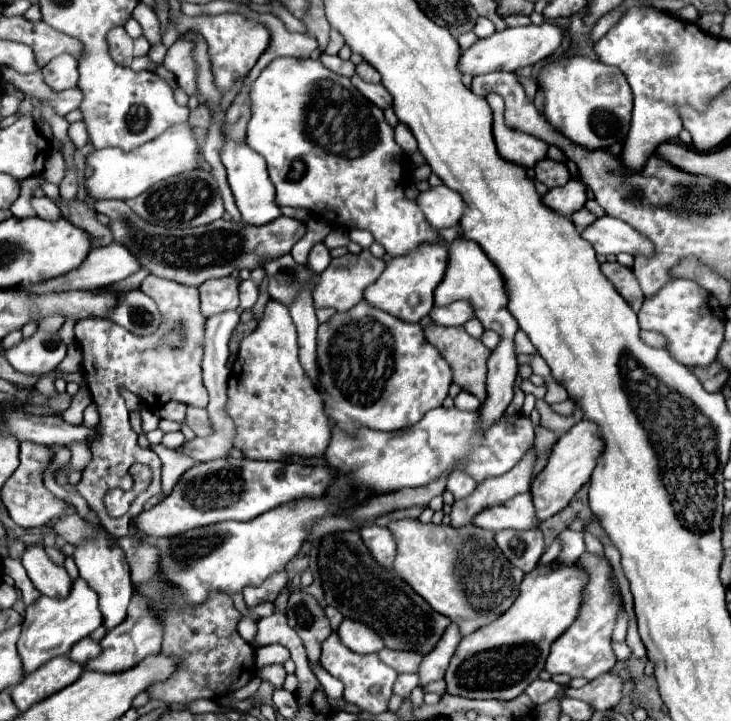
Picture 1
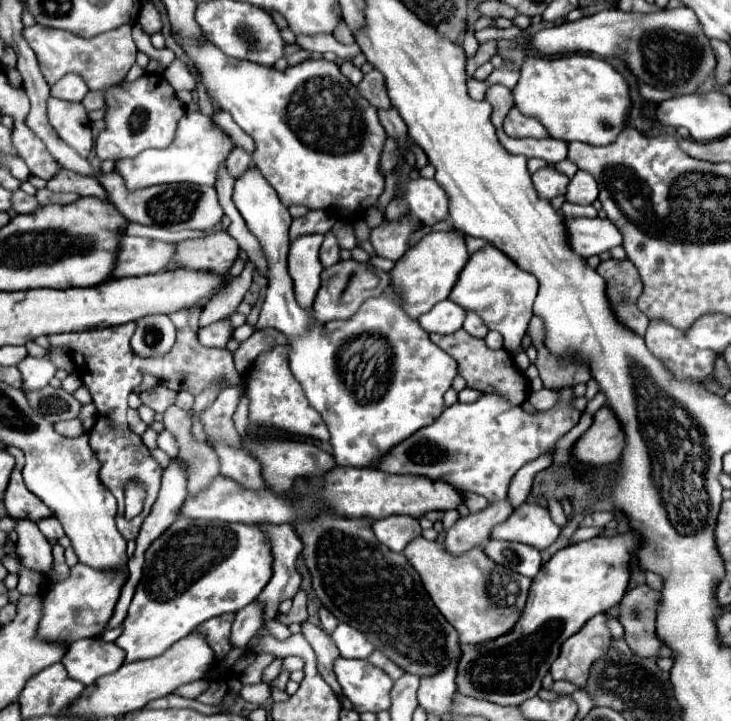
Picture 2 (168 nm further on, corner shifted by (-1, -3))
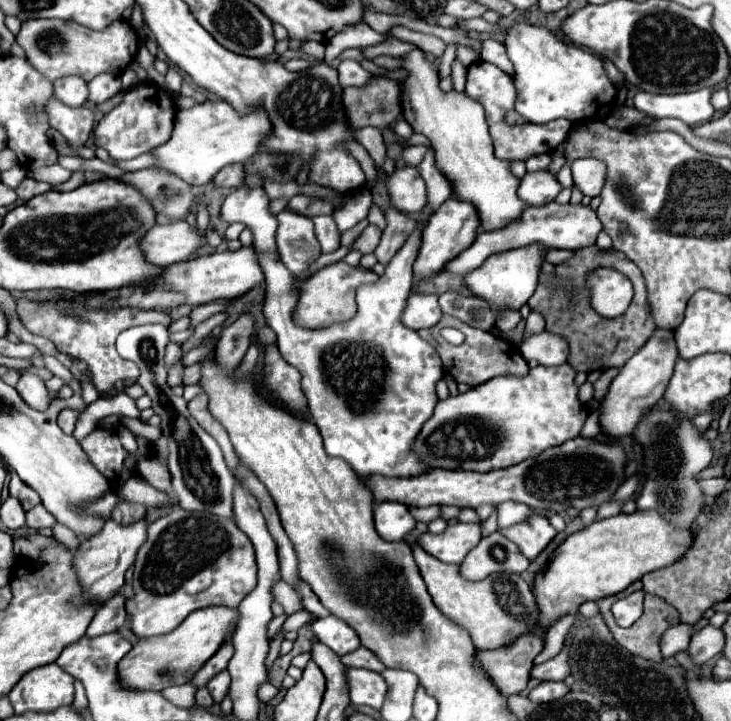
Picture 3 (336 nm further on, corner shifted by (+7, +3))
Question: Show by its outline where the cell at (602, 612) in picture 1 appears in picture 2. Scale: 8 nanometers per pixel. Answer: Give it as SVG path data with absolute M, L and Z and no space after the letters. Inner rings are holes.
M600 613L586 621L586 625L562 643L558 659L552 663L550 673L554 679L570 681L578 687L586 687L586 677L594 661L602 659L610 649L610 629L606 613Z

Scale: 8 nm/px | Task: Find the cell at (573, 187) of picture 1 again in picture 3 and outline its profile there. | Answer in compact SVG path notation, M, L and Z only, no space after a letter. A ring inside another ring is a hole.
M584 157L578 161L572 161L572 177L574 185L588 197L600 195L604 181L606 181L606 165L600 159Z

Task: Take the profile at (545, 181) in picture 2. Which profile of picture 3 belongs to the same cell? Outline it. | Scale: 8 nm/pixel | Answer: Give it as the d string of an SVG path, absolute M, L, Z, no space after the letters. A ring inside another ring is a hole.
M534 171L526 173L518 187L518 197L526 205L544 205L556 199L556 195L562 191L562 185L558 179L548 171Z

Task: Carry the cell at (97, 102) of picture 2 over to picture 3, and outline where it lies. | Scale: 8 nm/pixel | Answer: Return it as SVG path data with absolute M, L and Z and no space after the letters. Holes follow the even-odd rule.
M102 73L98 75L96 79L92 79L88 83L88 89L90 89L90 101L100 105L104 101L108 101L110 97L114 97L116 93L122 91L122 79L120 75L110 75L110 73Z

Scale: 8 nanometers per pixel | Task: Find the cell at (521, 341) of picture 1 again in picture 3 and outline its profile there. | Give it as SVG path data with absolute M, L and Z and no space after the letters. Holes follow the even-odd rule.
M596 245L578 249L568 261L556 265L554 275L562 281L562 287L554 289L552 285L538 285L528 305L532 307L532 311L538 311L544 315L546 331L558 333L568 339L570 343L568 363L576 371L590 373L596 369L622 367L656 331L654 319L650 319L650 307L646 307L646 283L642 279L642 271L638 271L638 267L634 267L634 263L630 263L620 251L614 251L614 249L604 251L604 249L598 249ZM596 267L614 267L624 275L628 275L634 285L634 301L630 303L628 311L616 319L600 317L598 313L594 313L594 309L586 299L584 279L586 279L586 273Z

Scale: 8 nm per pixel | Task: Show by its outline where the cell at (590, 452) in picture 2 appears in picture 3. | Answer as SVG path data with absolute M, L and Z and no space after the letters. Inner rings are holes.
M654 331L650 343L642 347L628 363L620 369L618 377L612 381L608 395L600 405L600 425L606 435L622 437L630 435L638 421L642 419L644 411L658 403L668 387L668 381L674 371L674 363L678 359L678 349L674 347L674 331Z

